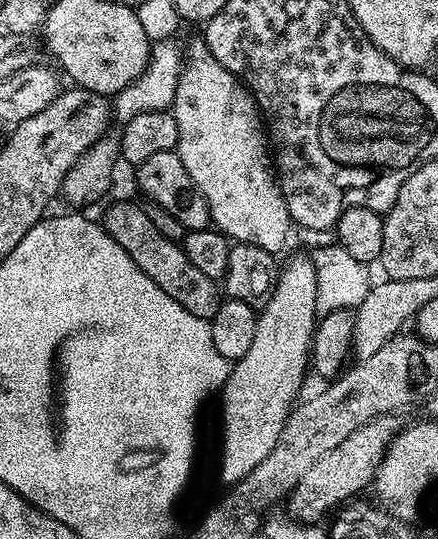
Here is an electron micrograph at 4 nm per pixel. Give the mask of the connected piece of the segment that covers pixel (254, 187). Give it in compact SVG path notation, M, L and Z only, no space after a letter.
M205 39L192 41L190 52L188 48L188 55L174 91L172 111L178 131L178 157L180 162L184 162L184 170L192 174L192 182L196 182L200 194L204 194L213 227L231 241L255 244L269 252L281 253L281 248L290 236L292 221L282 197L282 186L272 167L267 129L250 89L227 68L220 66L220 62L216 62L216 58L206 48Z

